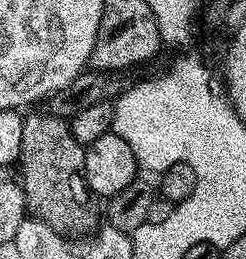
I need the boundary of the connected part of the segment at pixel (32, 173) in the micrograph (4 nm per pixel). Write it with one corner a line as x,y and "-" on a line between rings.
51,111
28,114
23,123
23,151
19,162
19,184
25,192
28,212
47,223
56,233
74,239
98,228
99,213
93,210
94,194
85,182
85,150
75,139
70,122

